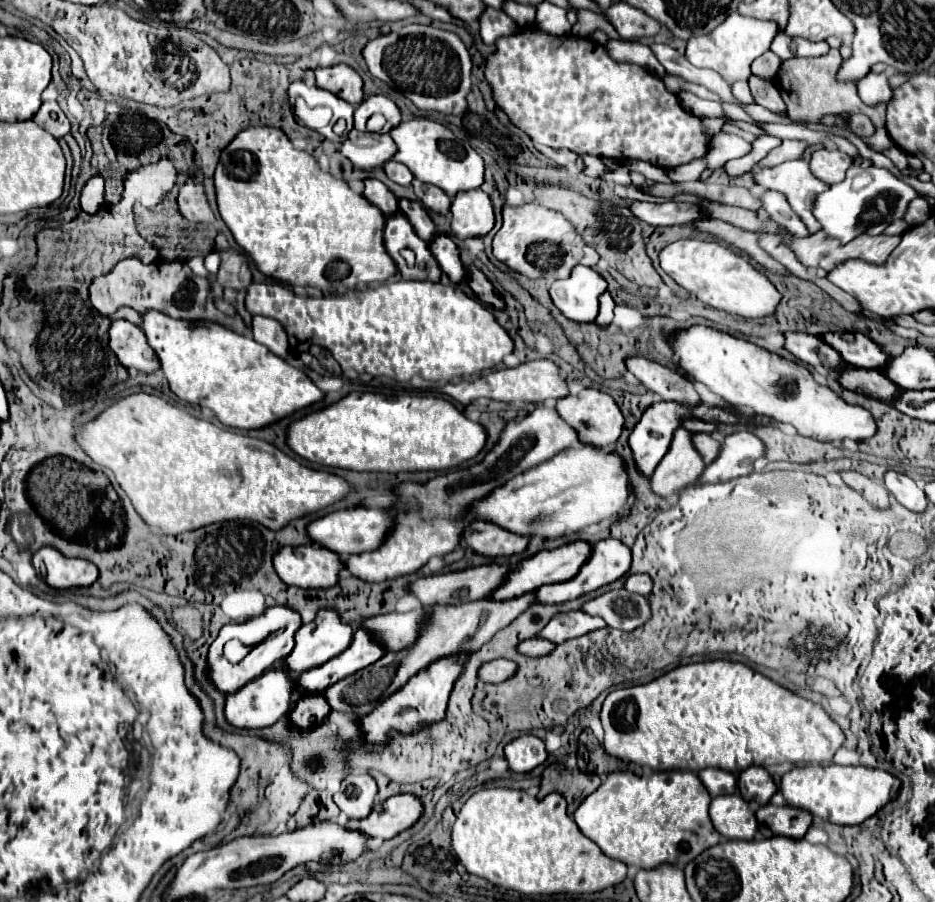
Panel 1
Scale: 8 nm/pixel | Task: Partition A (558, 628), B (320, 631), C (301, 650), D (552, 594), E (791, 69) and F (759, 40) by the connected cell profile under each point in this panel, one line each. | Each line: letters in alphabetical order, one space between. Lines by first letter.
A
B C
D
E
F

